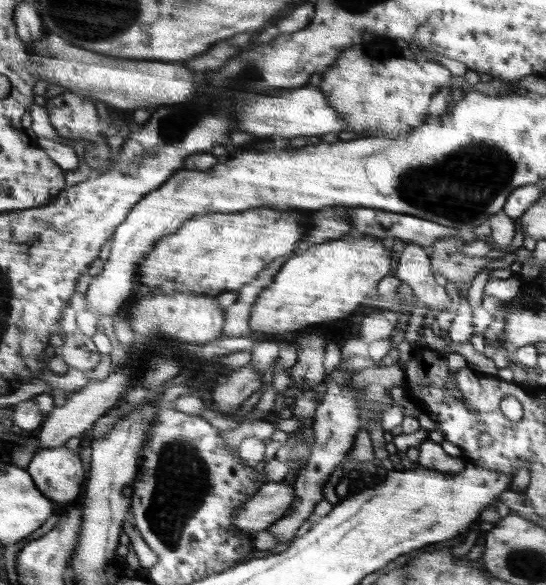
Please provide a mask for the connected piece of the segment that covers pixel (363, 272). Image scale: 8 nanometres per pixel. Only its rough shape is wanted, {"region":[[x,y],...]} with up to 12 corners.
{"region":[[354,234],[284,263],[250,332],[358,312],[393,250]]}

